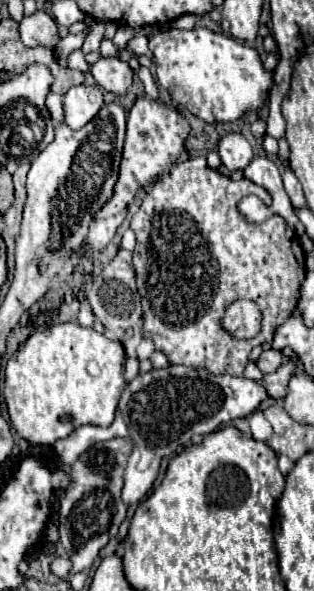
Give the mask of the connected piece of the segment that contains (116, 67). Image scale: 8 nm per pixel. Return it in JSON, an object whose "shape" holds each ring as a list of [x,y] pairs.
{"shape":[[[102,57],[90,67],[90,73],[94,75],[98,85],[112,91],[114,95],[124,95],[132,85],[132,69],[128,67],[128,63],[116,57]]]}

